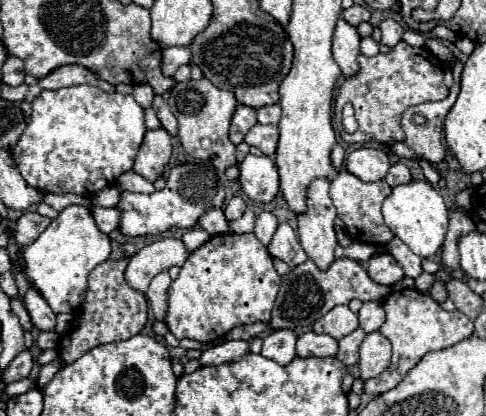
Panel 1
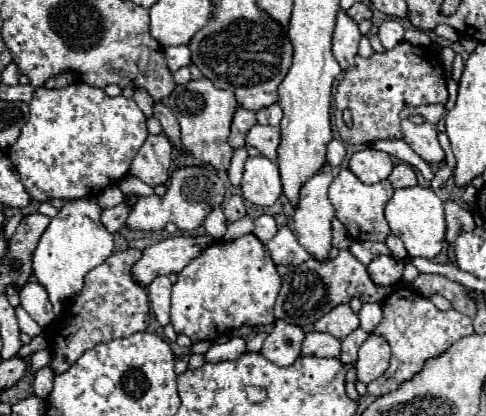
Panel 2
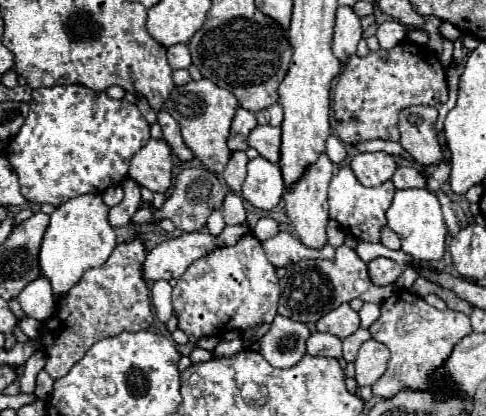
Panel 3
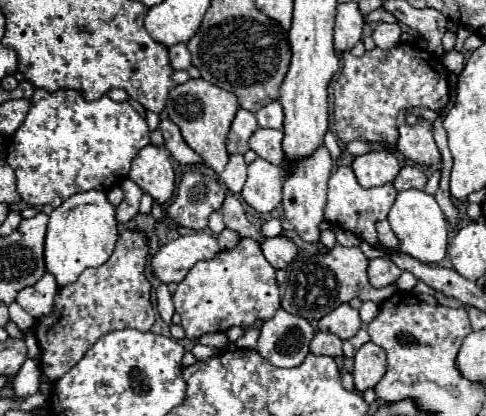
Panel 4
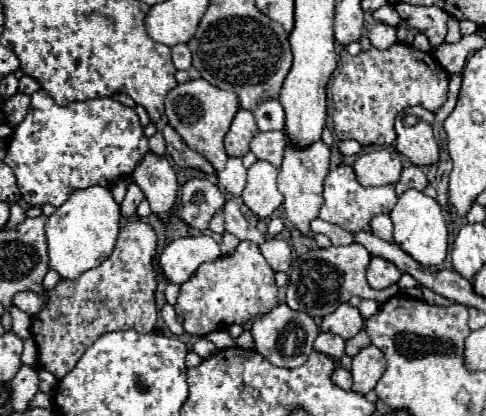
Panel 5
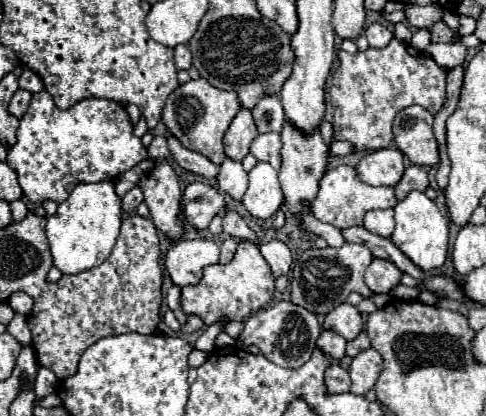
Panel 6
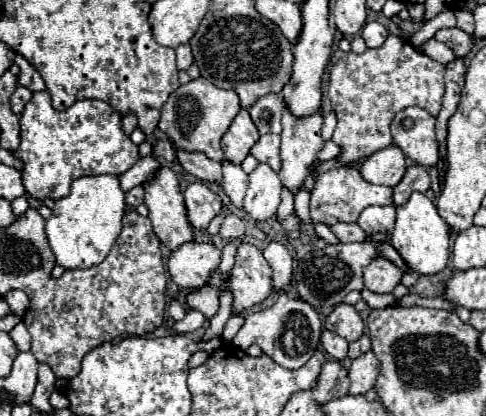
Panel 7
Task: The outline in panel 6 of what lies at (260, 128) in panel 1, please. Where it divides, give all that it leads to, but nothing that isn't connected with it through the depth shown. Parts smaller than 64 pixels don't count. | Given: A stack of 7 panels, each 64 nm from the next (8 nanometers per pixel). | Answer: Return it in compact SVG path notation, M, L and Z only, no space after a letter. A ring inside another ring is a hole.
M268 132L268 134L260 134L258 138L254 138L254 142L250 144L250 154L254 154L256 160L268 162L278 170L280 168L280 148L282 148L280 134Z

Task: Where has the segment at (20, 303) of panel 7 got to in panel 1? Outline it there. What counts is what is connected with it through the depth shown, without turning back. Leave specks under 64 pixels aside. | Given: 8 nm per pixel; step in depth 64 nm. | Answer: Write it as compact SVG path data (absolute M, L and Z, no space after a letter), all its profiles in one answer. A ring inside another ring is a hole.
M30 288L26 292L24 300L26 300L26 310L32 318L32 324L36 324L40 330L54 330L56 328L56 314L48 308L48 304L40 296L40 292Z

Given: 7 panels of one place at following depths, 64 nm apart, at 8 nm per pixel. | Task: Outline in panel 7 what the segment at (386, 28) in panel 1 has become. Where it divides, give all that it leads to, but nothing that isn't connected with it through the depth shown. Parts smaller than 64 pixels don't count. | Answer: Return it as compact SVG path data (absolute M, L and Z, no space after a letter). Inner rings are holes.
M368 22L362 30L362 38L366 40L368 48L380 48L388 38L388 30L380 22Z

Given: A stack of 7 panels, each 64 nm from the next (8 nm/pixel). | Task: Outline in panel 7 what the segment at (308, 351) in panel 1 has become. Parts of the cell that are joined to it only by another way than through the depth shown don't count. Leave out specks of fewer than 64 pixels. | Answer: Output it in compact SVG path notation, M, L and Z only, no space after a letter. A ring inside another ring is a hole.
M324 330L320 336L320 344L334 360L342 360L348 354L348 342L342 336L338 336L336 332Z

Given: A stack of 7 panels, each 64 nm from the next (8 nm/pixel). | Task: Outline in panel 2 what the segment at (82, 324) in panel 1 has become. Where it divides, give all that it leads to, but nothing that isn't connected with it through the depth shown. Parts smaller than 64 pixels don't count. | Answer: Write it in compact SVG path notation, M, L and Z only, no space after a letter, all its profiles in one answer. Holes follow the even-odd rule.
M140 250L116 252L110 258L106 258L100 266L90 270L86 274L86 284L82 292L70 304L66 316L62 316L64 320L56 320L46 328L52 350L50 368L56 374L66 372L86 350L94 348L96 344L110 342L116 338L126 338L146 330L150 320L150 304L148 304L146 288L136 284L130 276L130 268L138 258L140 258Z

